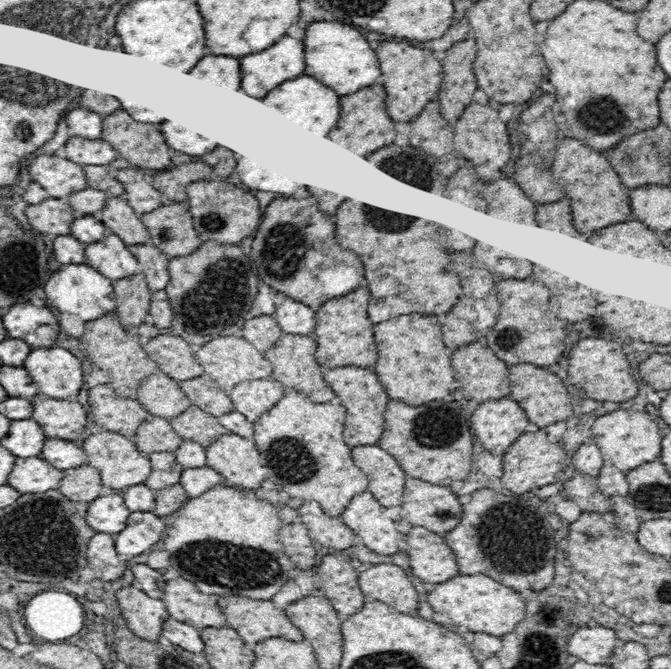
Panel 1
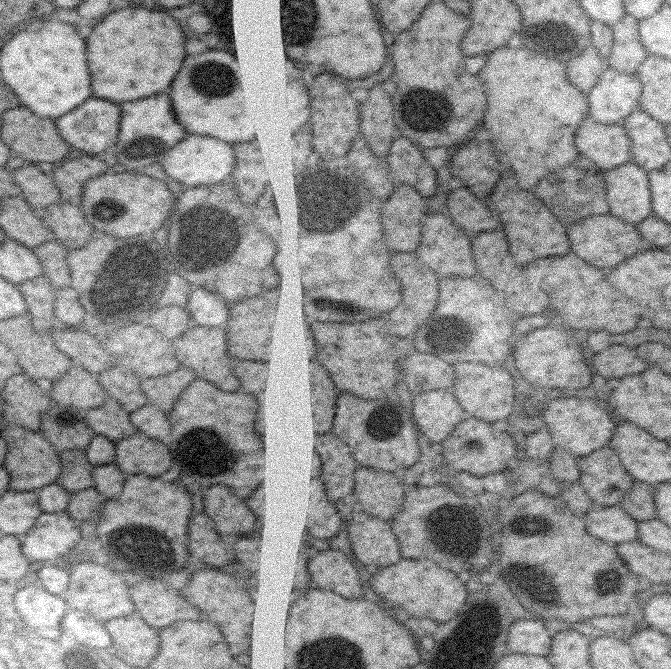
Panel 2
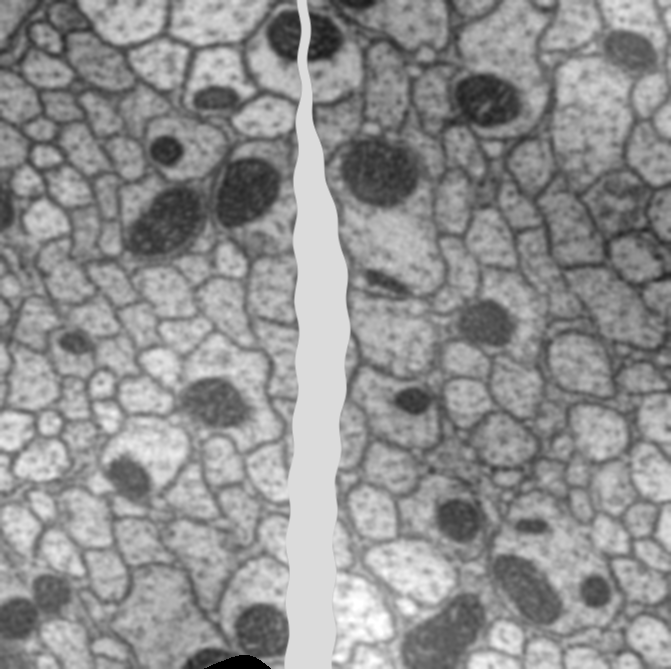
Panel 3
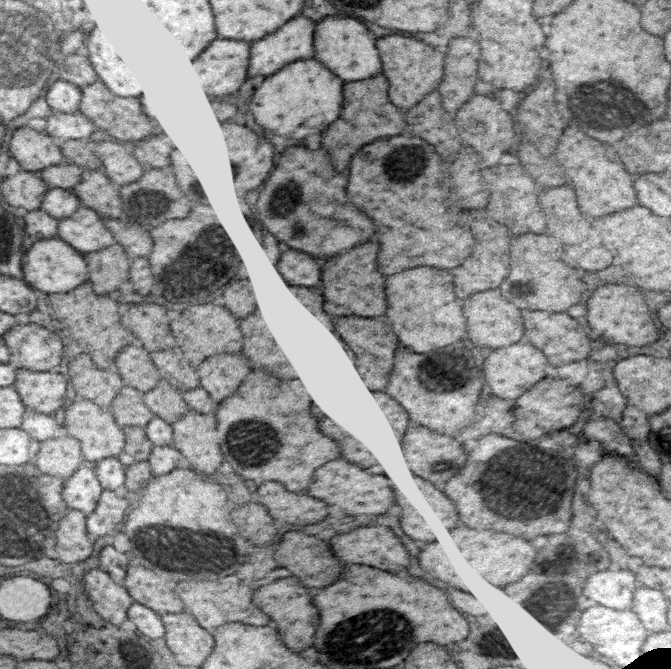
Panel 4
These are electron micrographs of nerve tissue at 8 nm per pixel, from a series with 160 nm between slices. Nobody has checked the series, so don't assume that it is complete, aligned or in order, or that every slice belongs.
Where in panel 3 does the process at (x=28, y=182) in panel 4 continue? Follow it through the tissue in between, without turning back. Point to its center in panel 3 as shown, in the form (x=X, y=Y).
(x=4, y=147)

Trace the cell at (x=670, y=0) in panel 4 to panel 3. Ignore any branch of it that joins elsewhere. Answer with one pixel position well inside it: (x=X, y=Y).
(x=651, y=92)

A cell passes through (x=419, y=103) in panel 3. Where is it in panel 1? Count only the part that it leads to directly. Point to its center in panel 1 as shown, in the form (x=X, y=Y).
(x=460, y=83)

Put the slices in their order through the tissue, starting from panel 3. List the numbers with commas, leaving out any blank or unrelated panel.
3, 2, 1, 4

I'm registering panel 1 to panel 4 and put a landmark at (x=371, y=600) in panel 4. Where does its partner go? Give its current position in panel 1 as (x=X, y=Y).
(x=391, y=639)

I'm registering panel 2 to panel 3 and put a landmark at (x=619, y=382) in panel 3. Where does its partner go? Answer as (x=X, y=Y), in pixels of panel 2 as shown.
(x=591, y=368)

